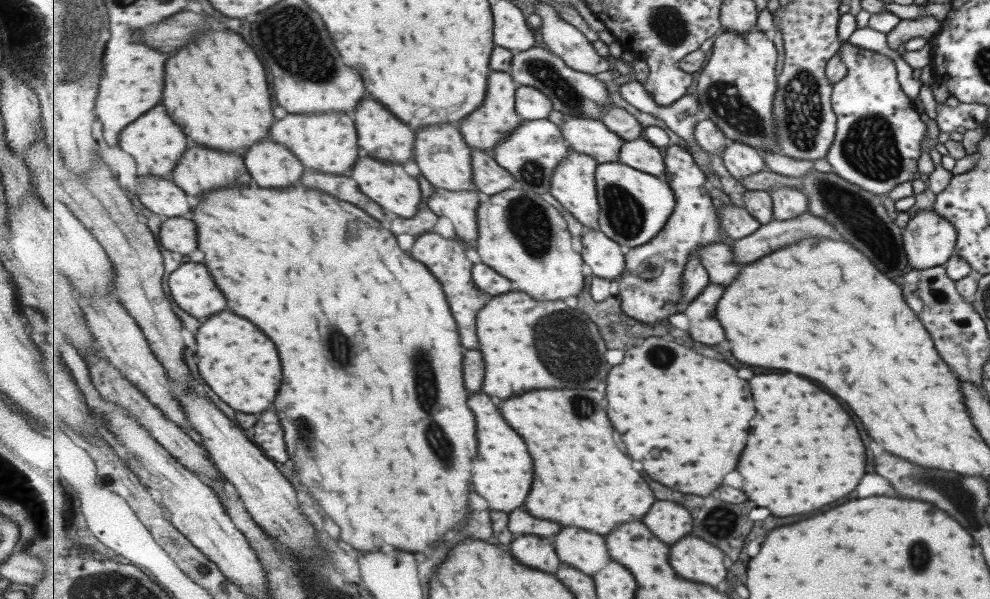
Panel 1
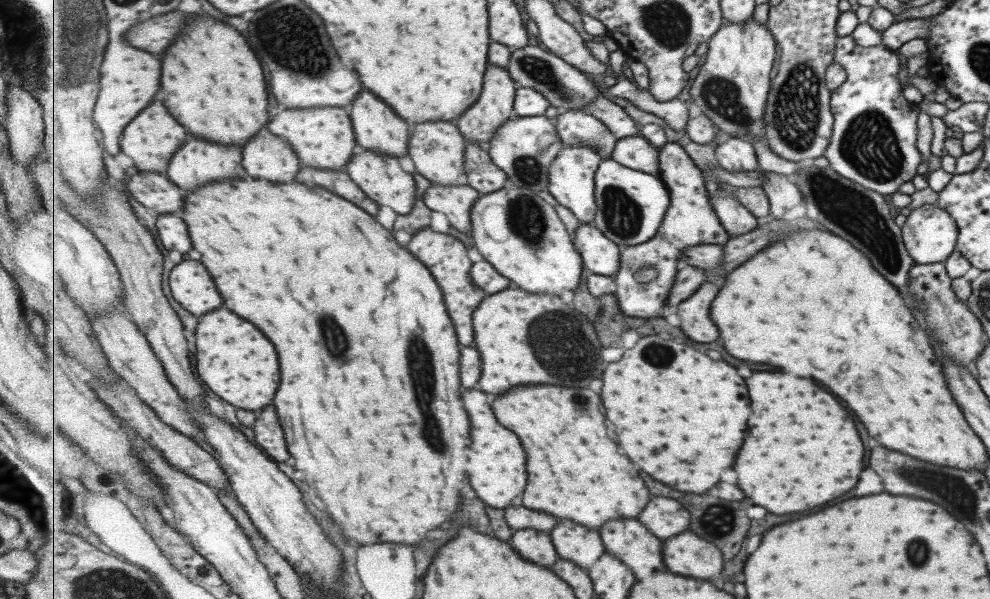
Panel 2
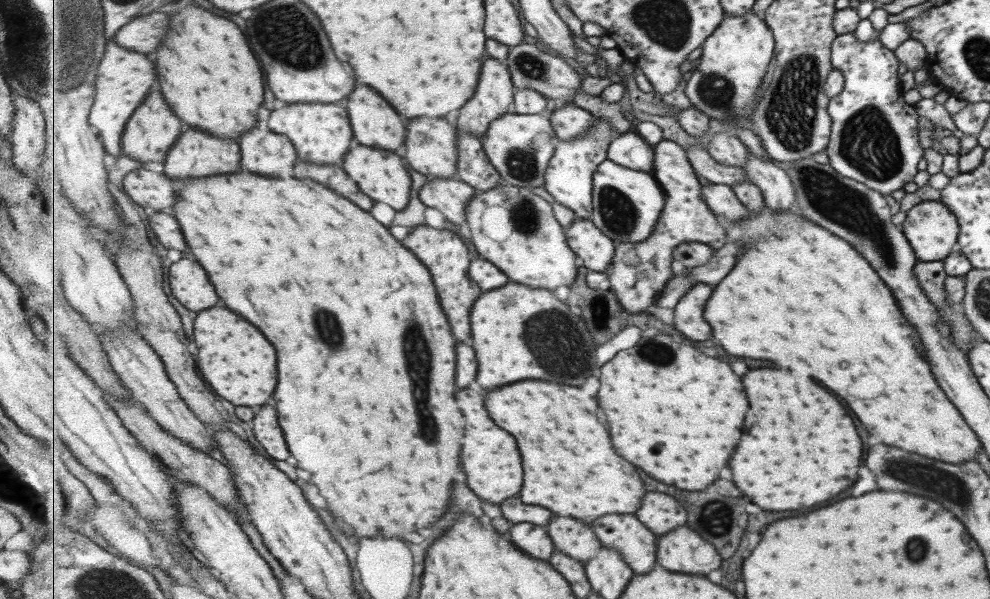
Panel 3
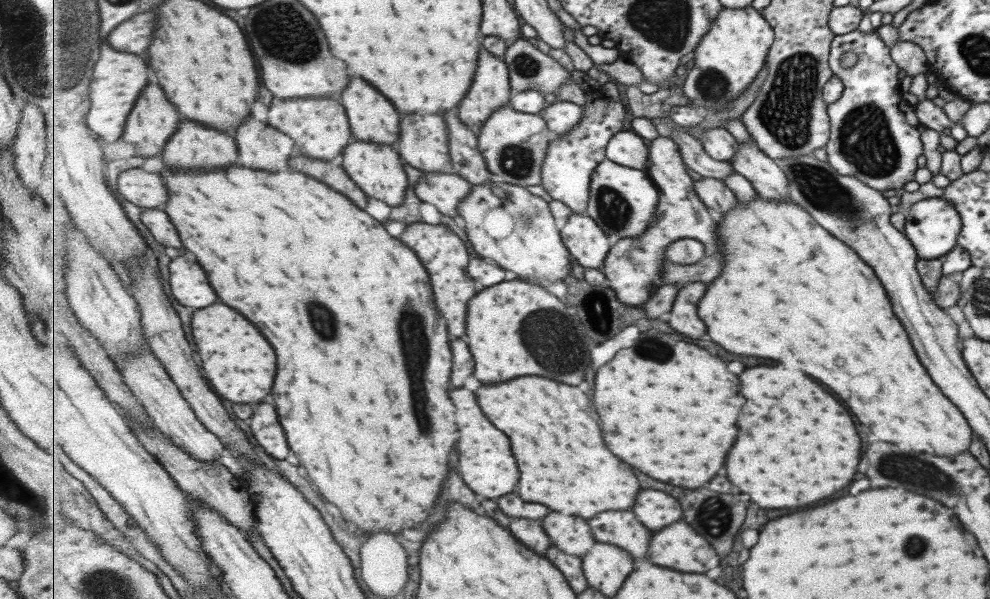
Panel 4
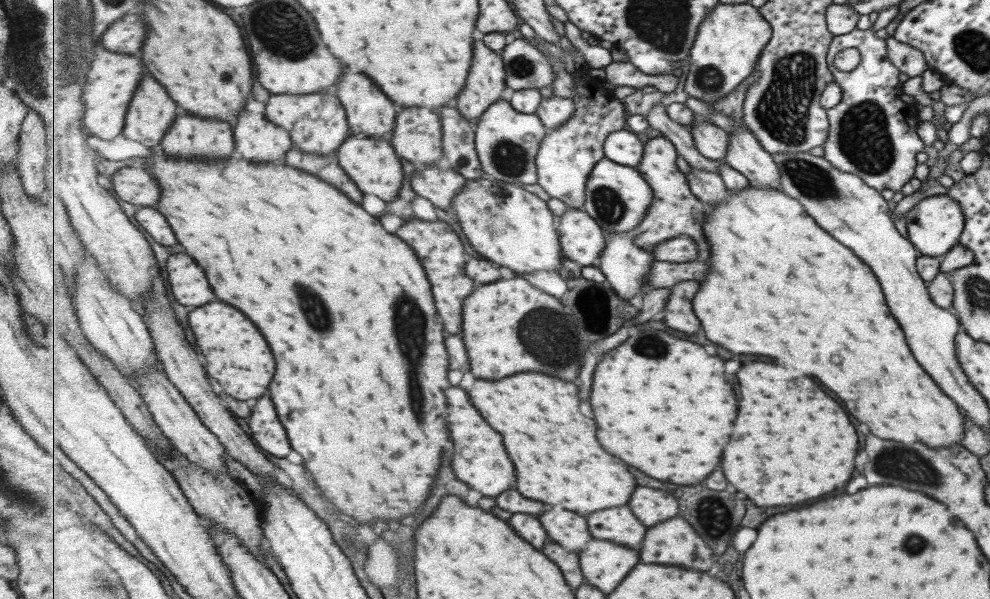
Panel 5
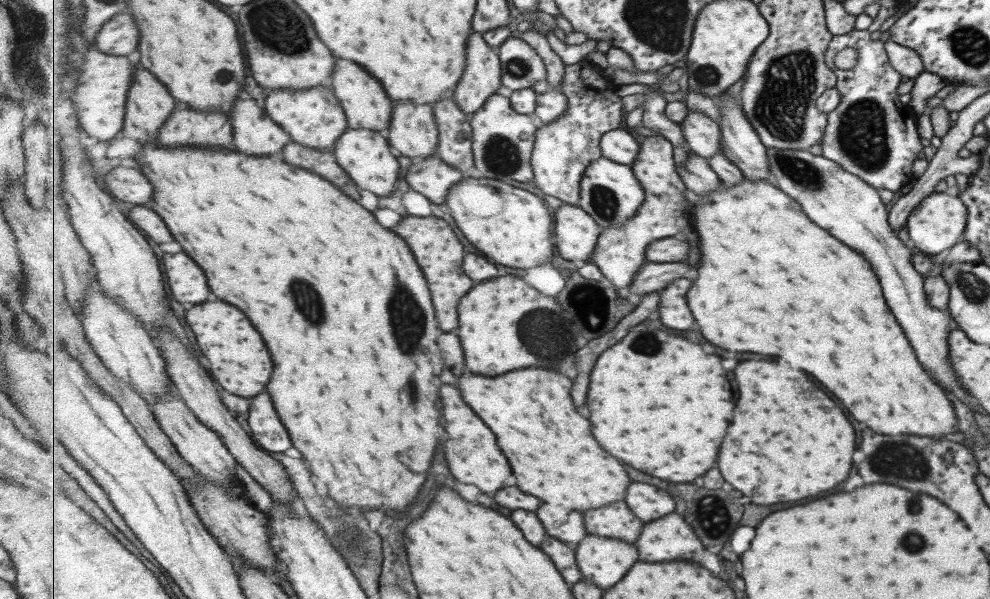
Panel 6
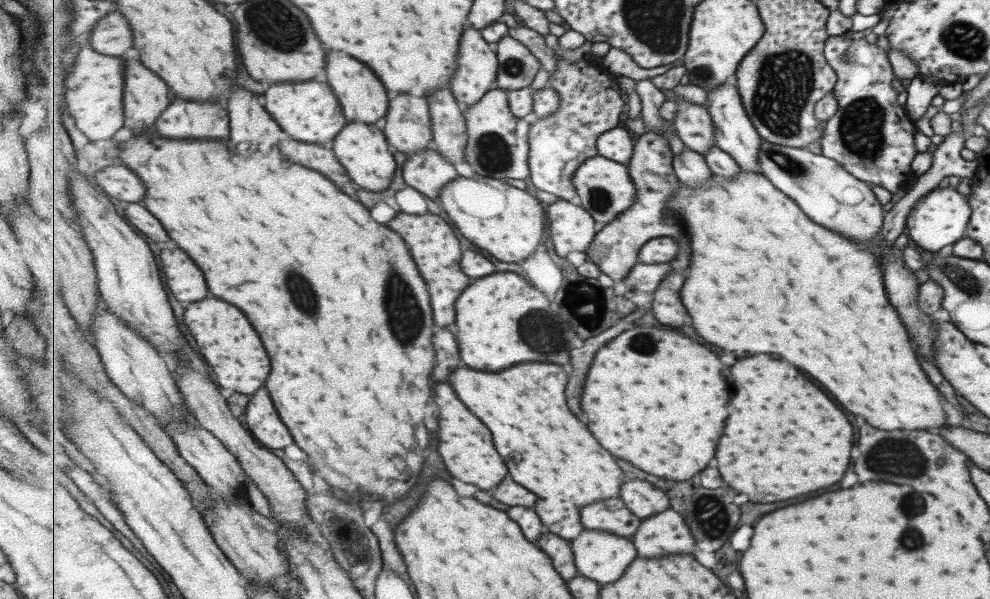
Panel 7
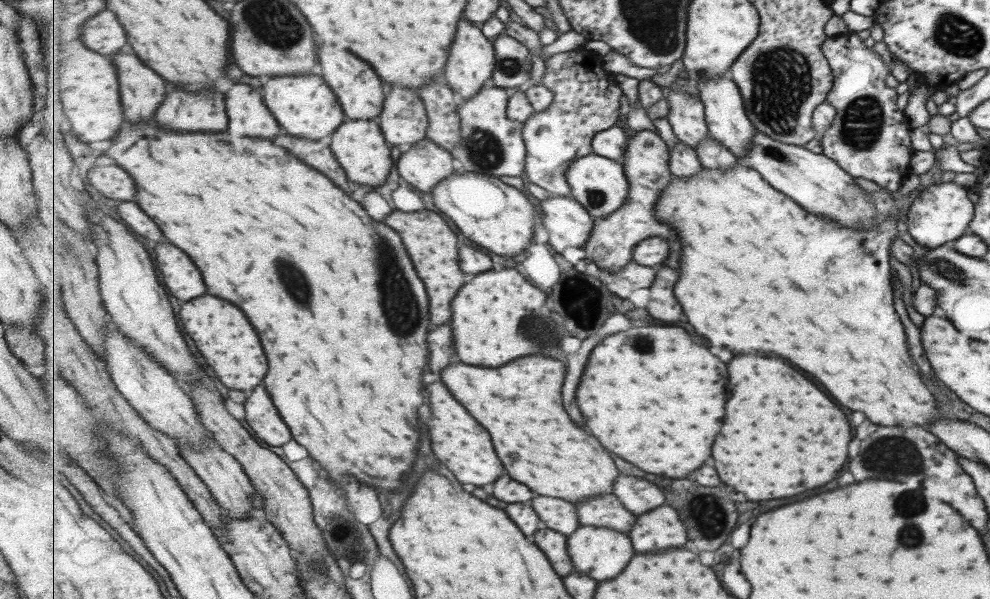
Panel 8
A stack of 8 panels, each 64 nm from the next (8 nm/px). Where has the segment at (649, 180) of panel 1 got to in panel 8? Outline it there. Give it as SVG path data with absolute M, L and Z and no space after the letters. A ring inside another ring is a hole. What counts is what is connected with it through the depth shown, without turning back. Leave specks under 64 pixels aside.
M593 153L579 158L567 170L567 178L577 199L594 218L607 218L617 212L630 198L631 183L627 179L626 167L615 159Z

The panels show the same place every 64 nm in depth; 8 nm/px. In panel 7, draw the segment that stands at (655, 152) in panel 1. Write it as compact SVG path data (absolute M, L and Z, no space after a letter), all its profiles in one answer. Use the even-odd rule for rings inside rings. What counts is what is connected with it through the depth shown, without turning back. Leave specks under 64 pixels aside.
M622 127L609 130L609 132L602 134L598 140L599 154L626 165L633 158L635 146L631 132L627 132Z

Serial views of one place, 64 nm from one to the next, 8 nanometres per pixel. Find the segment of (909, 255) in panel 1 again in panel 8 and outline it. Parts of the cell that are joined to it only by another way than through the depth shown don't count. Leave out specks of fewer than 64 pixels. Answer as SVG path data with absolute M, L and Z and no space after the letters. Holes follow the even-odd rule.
M953 182L934 183L921 189L912 200L905 215L907 232L911 238L926 248L937 248L965 234L973 216L973 203L967 198L967 190Z

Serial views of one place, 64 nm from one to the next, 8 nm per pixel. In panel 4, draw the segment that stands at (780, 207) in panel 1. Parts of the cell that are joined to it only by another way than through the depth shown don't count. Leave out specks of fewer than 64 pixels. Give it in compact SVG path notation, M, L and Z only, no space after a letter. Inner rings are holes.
M754 139L739 145L737 156L731 160L736 172L748 178L761 196L769 200L789 202L791 191L787 175L777 161L761 151Z

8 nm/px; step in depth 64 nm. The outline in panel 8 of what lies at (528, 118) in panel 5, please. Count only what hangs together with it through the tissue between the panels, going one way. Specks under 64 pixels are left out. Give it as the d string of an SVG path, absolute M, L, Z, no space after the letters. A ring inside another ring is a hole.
M488 84L473 98L459 100L463 142L455 151L453 158L463 164L466 171L491 176L523 176L526 173L526 139L523 138L524 122L511 119L507 114L509 94L503 87Z

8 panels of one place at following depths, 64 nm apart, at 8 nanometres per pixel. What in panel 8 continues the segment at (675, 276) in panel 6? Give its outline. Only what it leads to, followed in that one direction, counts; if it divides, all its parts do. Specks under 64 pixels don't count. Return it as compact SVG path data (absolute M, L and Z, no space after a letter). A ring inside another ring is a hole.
M635 261L625 266L621 272L609 272L607 268L600 268L600 278L607 283L607 287L623 299L631 294L632 290L651 288L657 278L659 266L643 266Z

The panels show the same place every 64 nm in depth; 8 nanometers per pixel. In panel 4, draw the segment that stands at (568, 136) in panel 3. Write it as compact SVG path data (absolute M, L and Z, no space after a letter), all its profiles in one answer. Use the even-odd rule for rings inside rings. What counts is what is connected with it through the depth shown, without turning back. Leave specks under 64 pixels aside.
M557 100L553 104L546 104L540 114L547 119L547 125L557 136L565 136L583 120L583 106Z

